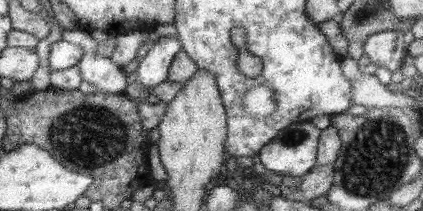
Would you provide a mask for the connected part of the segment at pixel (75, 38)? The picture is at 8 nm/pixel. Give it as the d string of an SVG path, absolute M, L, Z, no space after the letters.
M90 30L84 31L84 33L80 33L80 31L66 31L66 33L64 33L62 31L61 35L62 37L63 35L66 35L66 41L71 41L76 45L83 47L84 57L80 60L79 68L84 81L96 85L99 89L99 93L125 95L126 87L128 87L129 83L128 79L124 77L123 67L118 65L111 56L103 57L102 55L98 55L98 51L96 51L98 41L90 35Z

